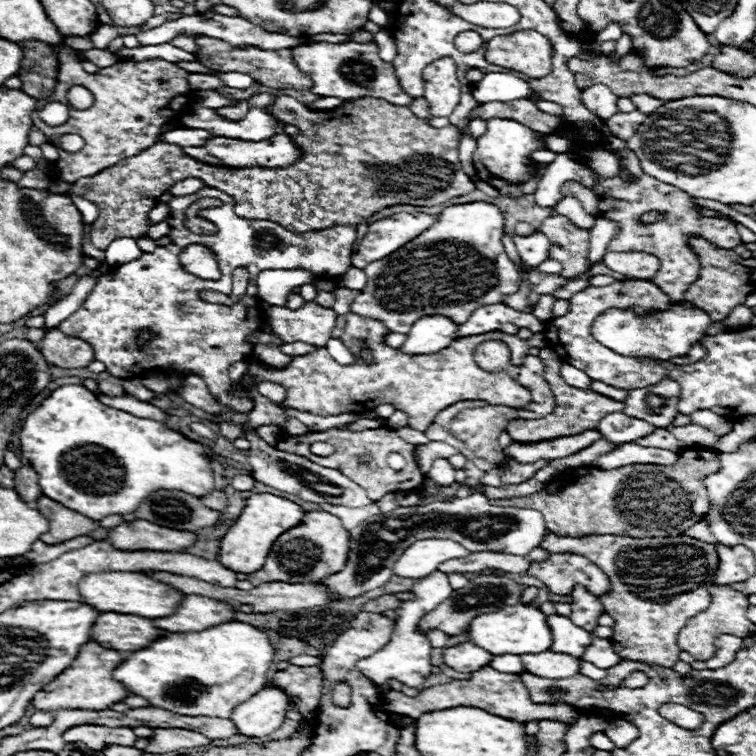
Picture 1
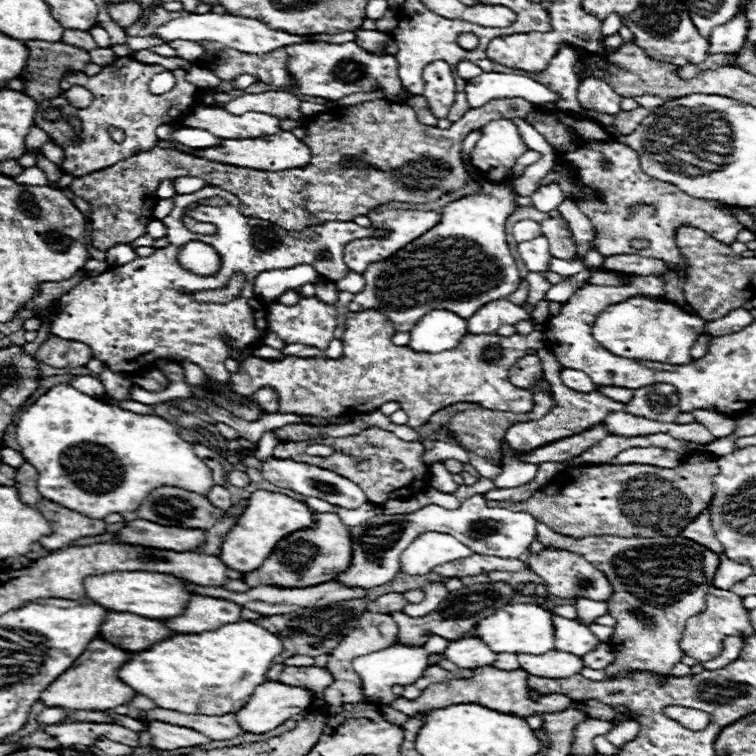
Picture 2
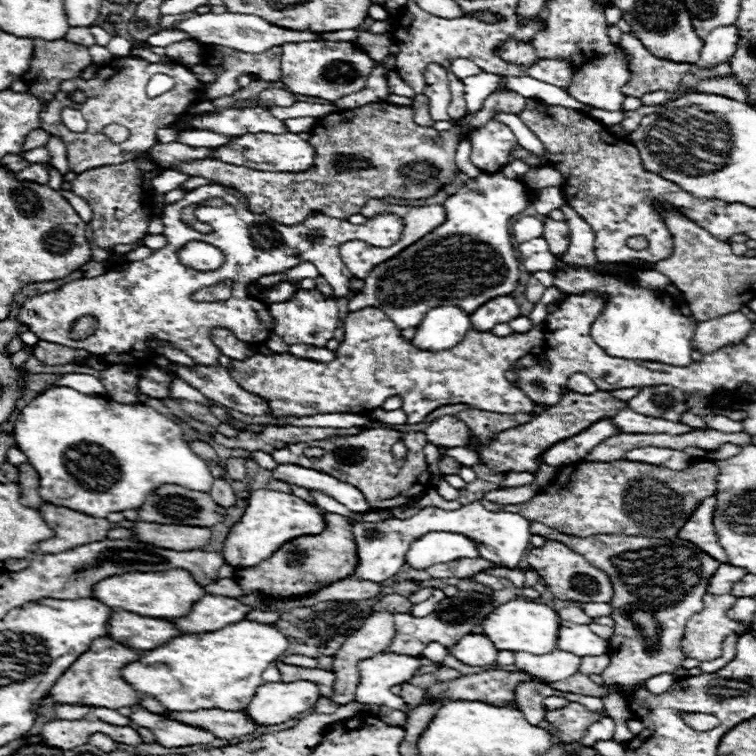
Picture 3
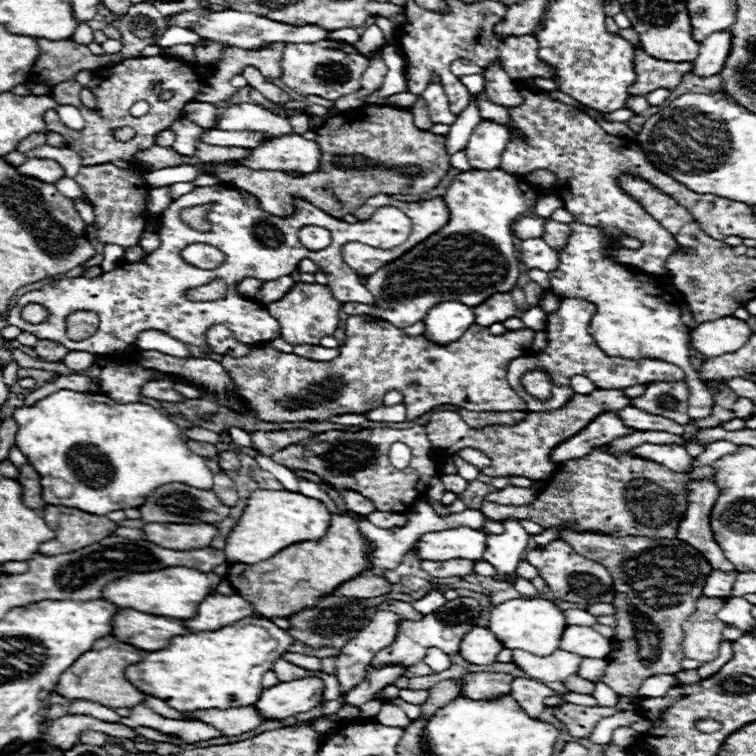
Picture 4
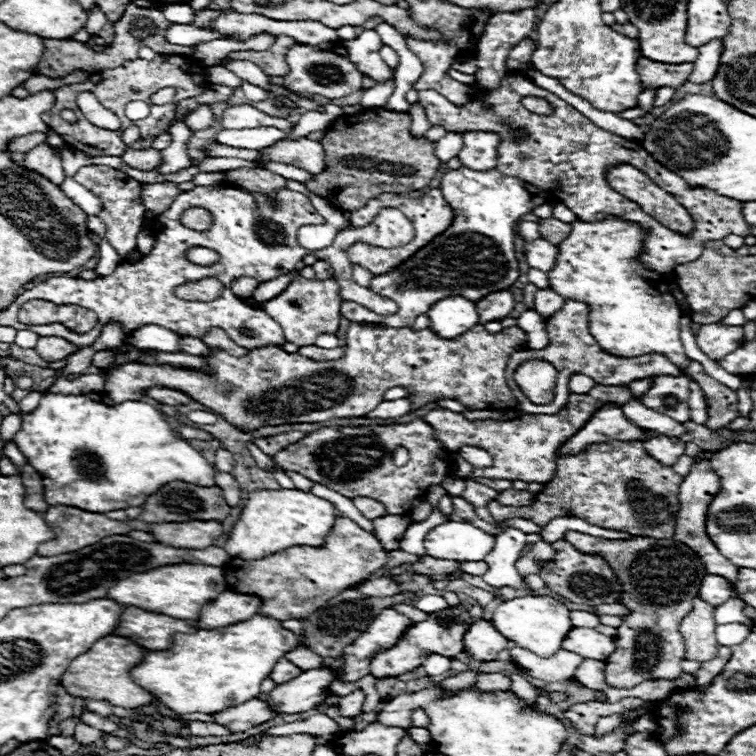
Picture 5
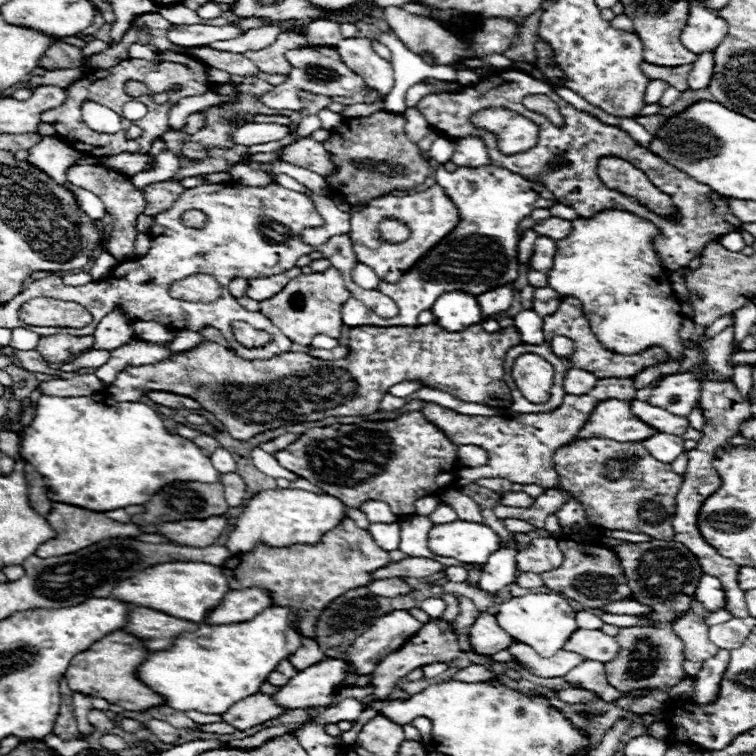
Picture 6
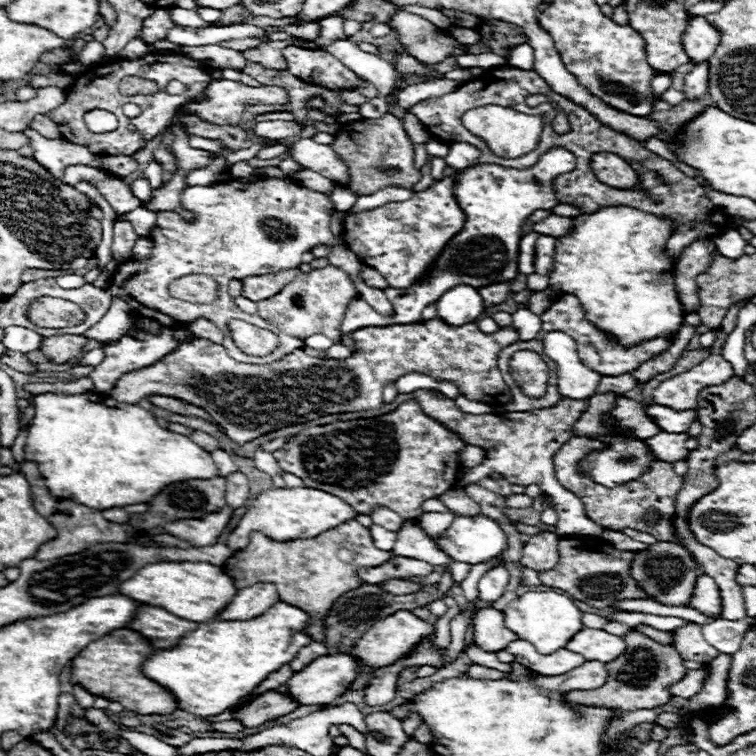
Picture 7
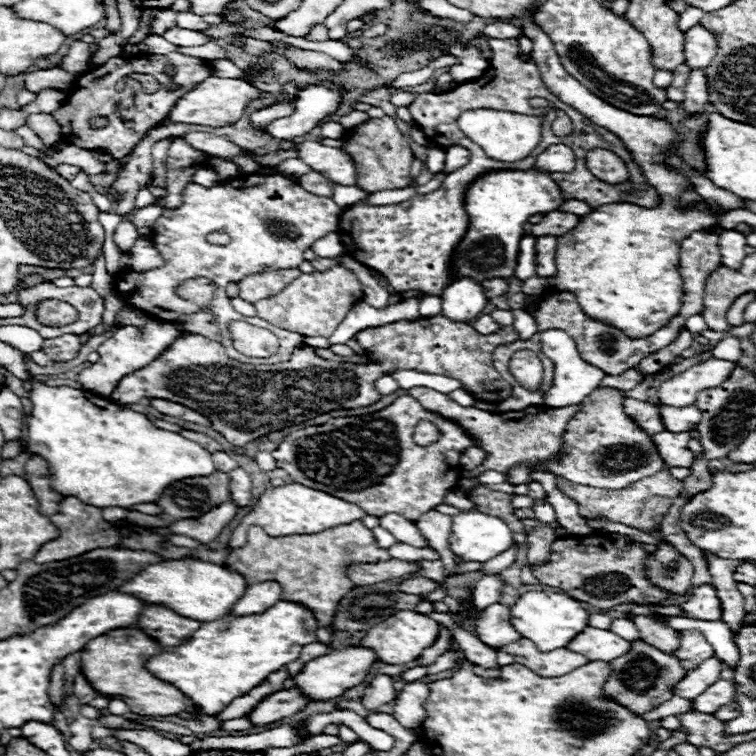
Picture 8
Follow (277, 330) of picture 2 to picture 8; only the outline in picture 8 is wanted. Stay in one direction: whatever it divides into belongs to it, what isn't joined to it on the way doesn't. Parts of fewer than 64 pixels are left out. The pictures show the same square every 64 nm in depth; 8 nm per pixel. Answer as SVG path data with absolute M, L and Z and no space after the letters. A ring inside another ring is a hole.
M334 266L326 272L302 274L300 278L296 278L292 284L288 284L288 288L284 288L276 296L260 300L256 304L256 310L258 310L260 318L268 320L270 324L274 324L278 328L298 332L302 336L328 338L336 330L336 326L342 322L346 312L356 302L362 302L362 298L364 298L364 292L362 292L362 284L356 278L356 274L342 266Z

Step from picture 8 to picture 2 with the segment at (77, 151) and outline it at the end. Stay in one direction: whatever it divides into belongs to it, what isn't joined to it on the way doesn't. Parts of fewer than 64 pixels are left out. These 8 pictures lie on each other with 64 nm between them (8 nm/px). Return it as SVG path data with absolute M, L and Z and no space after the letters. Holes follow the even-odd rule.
M32 166L32 168L24 168L22 174L18 174L14 178L18 184L30 184L30 186L44 186L46 184L46 174L38 168L38 166Z

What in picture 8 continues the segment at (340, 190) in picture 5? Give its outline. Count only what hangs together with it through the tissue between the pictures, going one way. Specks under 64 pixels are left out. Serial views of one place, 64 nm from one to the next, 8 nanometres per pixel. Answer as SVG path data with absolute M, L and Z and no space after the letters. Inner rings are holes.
M390 116L370 118L362 126L350 130L348 138L344 140L342 150L352 156L352 162L358 170L358 186L368 192L406 188L412 184L410 166L414 162L414 154Z

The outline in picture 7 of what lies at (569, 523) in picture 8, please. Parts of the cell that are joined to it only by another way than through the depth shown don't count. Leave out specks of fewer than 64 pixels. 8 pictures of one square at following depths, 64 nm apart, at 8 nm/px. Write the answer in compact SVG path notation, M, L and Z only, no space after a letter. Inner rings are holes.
M414 390L412 396L418 400L422 406L422 412L444 424L446 428L454 430L464 442L480 446L486 450L486 460L484 468L480 465L474 468L464 468L459 473L456 485L468 486L476 484L492 472L502 474L510 484L538 484L544 494L548 494L554 502L554 508L558 512L558 524L556 524L556 534L558 536L592 536L592 538L604 538L612 542L616 548L622 550L646 550L648 545L616 530L606 530L598 524L594 524L586 514L580 498L576 498L572 492L562 488L556 480L554 464L552 458L554 454L570 440L572 436L572 424L580 418L580 414L586 410L586 400L562 400L560 404L546 408L546 410L532 410L532 412L510 412L506 416L496 416L496 414L466 414L462 412L452 398L446 398L442 394L434 394L432 390Z

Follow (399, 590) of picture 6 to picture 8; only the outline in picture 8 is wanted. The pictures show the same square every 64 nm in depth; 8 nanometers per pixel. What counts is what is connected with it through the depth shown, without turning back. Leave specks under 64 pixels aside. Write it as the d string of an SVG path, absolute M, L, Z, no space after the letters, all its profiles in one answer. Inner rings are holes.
M410 576L408 580L404 580L400 584L400 590L406 594L430 594L434 590L438 590L440 584L434 580L428 580L424 576Z

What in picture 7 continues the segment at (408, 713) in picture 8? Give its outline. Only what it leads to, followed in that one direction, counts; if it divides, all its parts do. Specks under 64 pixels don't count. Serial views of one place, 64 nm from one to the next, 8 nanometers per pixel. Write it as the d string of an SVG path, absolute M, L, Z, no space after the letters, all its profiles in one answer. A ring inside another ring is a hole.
M410 712L410 714L408 714L408 718L404 718L404 720L402 720L404 732L406 732L406 734L410 734L410 736L414 734L414 730L416 730L420 724L422 724L422 716L418 716L418 712Z

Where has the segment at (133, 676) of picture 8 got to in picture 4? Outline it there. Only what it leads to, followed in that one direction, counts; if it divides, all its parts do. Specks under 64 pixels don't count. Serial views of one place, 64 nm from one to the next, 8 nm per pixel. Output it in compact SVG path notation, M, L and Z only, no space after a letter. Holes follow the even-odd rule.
M104 636L102 640L96 640L90 652L84 652L58 680L56 692L60 692L68 700L90 700L98 702L108 708L132 708L146 700L144 692L138 692L126 676L124 668L130 664L136 664L142 660L142 650L116 640L114 636Z

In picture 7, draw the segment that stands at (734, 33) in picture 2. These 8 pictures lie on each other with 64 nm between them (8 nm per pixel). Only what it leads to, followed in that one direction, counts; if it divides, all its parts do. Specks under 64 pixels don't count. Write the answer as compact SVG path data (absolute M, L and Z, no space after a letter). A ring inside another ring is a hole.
M708 62L696 64L692 72L686 76L684 94L686 98L698 98L708 92Z

